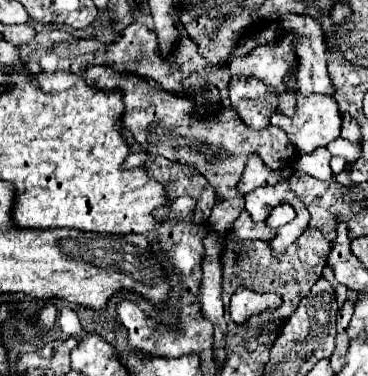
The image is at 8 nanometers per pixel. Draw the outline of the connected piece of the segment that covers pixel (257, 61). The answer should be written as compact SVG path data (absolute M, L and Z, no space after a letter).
M283 35L277 39L277 43L271 45L259 45L255 51L243 59L229 59L231 75L235 77L259 77L267 87L277 91L281 113L295 113L295 93L283 83L283 77L291 71L297 57L293 51L295 35Z

